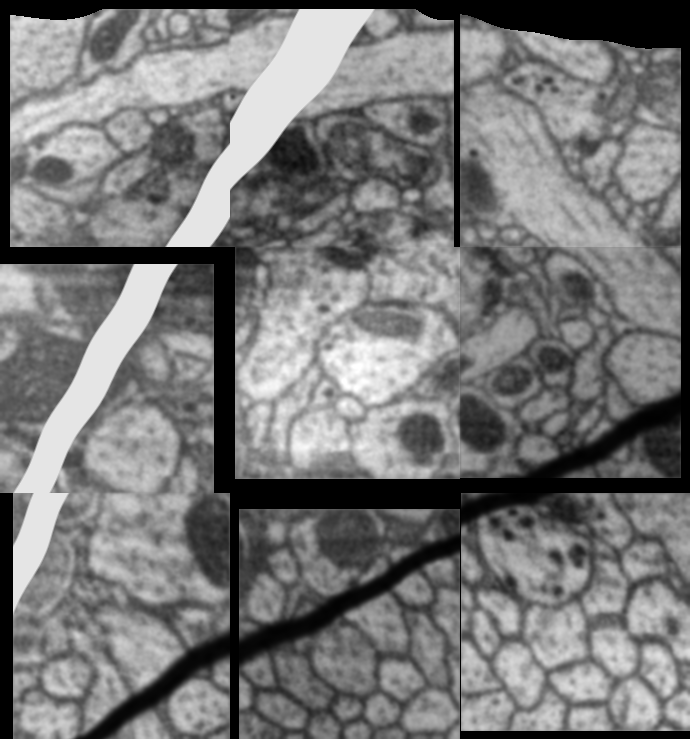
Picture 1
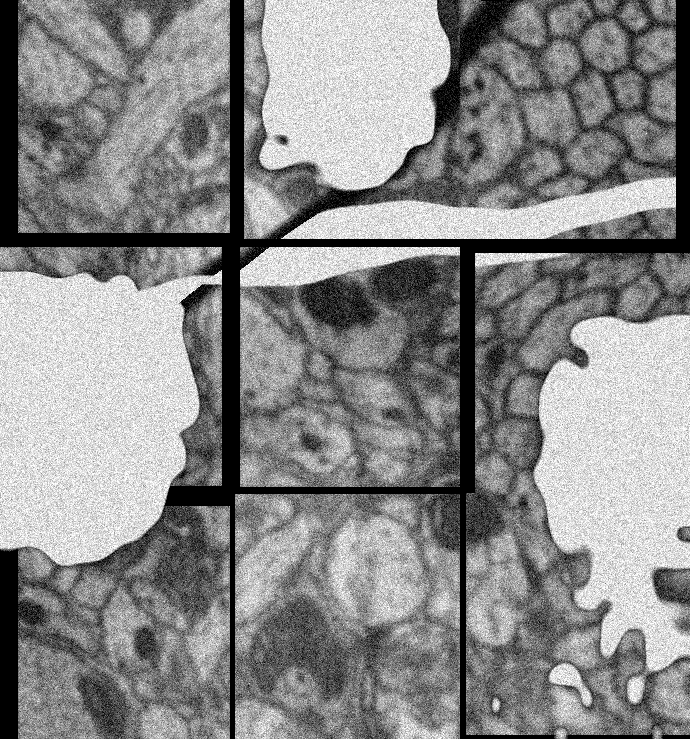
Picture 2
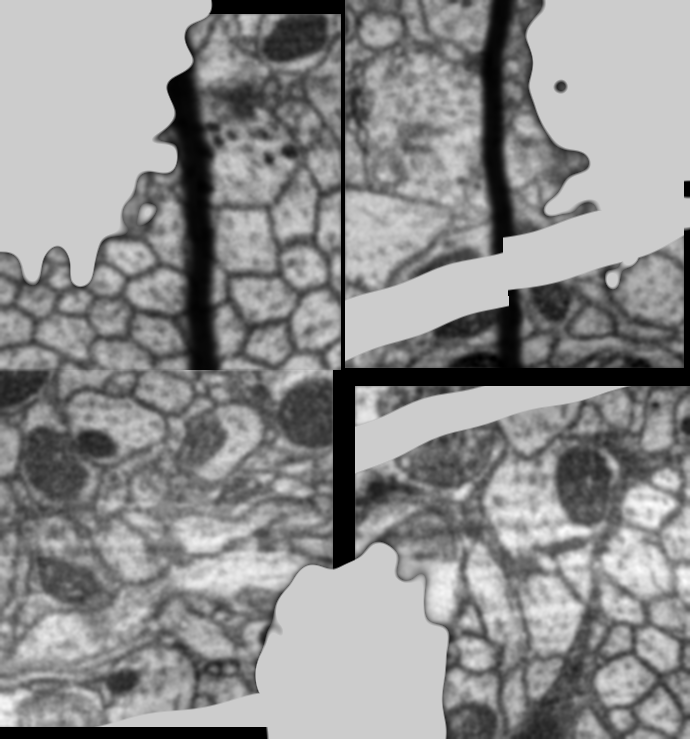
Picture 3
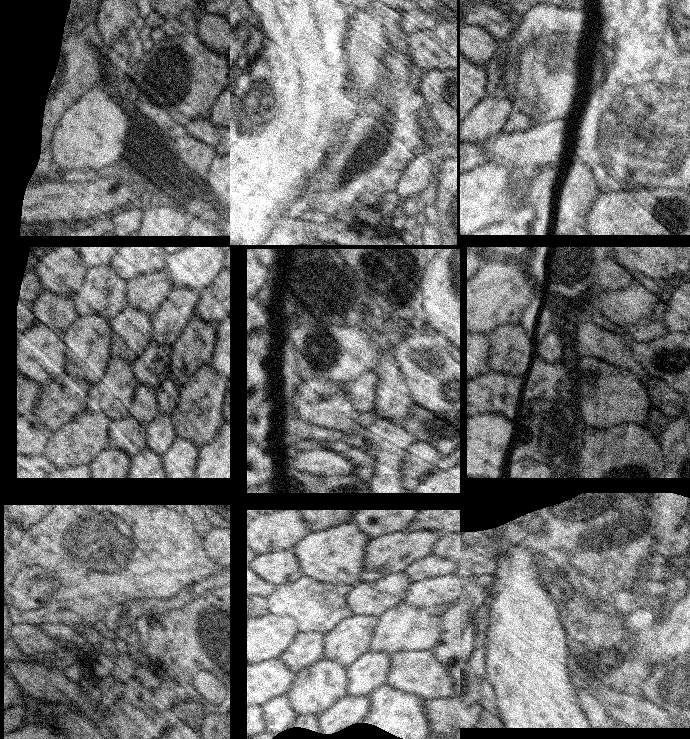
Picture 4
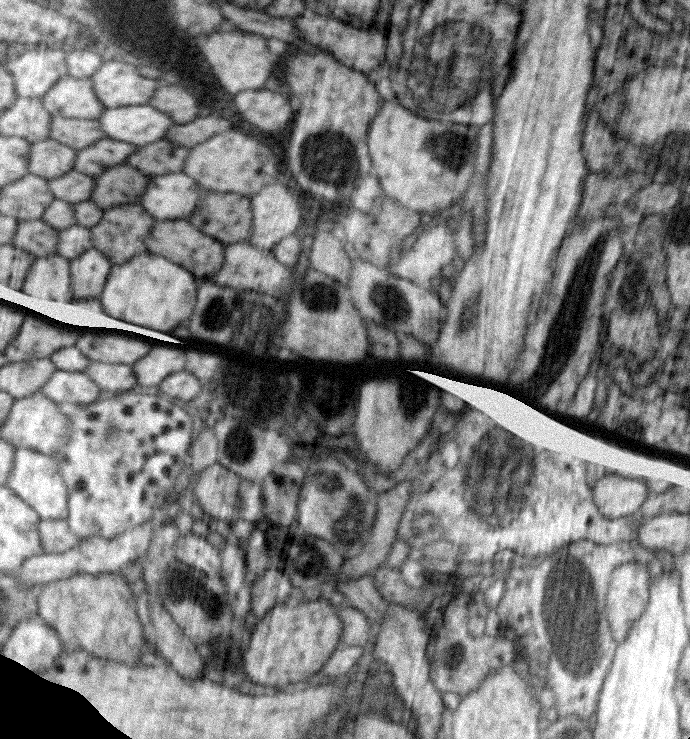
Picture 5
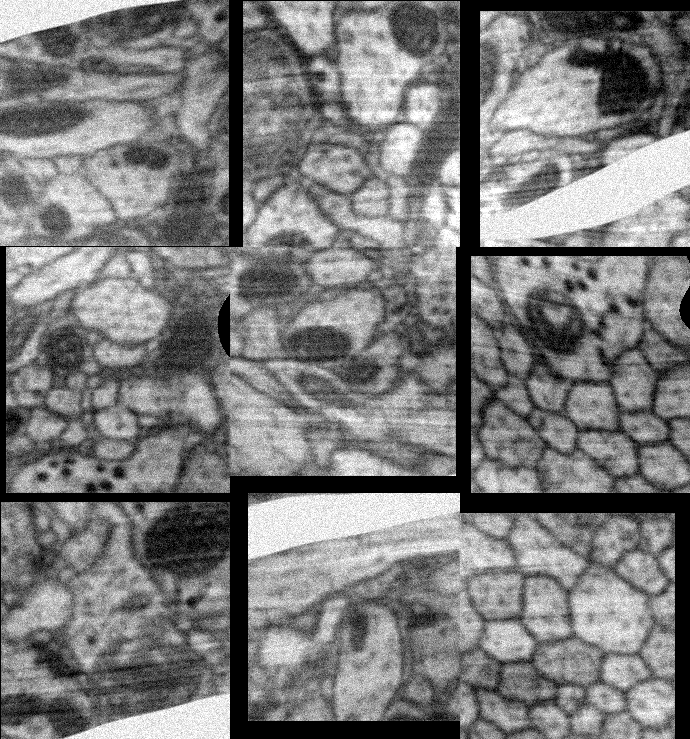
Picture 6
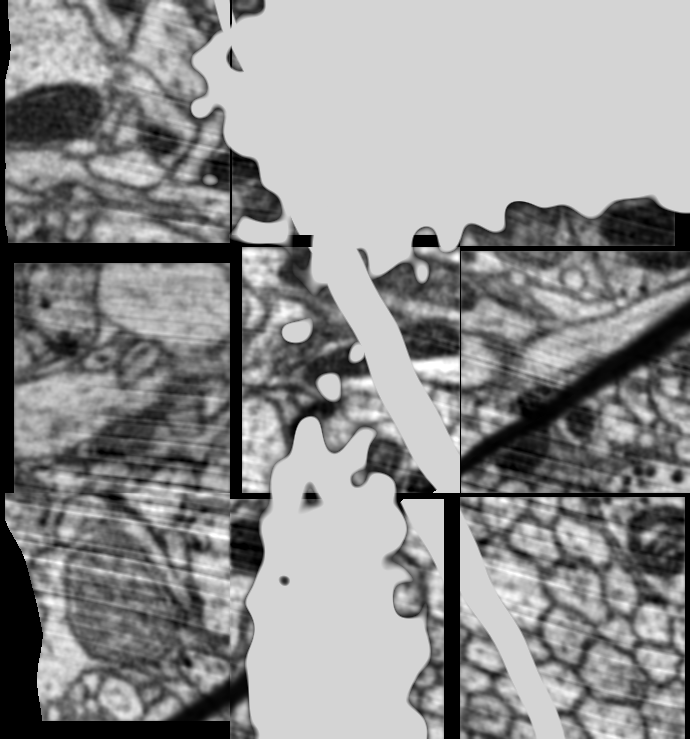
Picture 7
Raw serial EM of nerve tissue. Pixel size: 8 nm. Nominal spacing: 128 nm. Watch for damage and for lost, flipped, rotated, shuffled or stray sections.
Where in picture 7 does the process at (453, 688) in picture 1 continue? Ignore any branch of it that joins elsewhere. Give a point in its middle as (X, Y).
(611, 674)

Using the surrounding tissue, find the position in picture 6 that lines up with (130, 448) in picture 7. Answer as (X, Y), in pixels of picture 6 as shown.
(277, 657)

